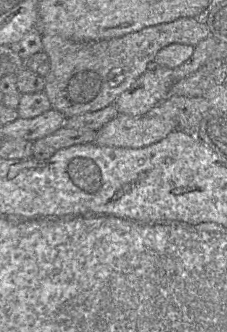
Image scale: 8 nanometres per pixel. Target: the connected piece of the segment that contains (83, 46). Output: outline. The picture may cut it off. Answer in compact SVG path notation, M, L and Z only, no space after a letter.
M195 17L178 18L99 41L74 41L58 35L42 34L43 52L50 59L50 70L44 77L44 91L51 108L67 118L103 109L115 103L118 96L133 85L162 48L173 43L194 47L208 36L210 30L204 20Z

